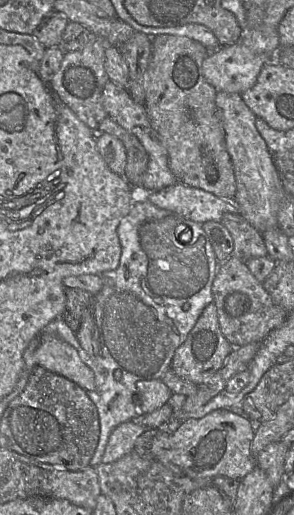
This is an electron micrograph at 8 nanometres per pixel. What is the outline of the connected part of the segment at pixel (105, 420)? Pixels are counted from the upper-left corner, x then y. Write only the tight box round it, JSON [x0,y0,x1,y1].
[42,199,222,468]

